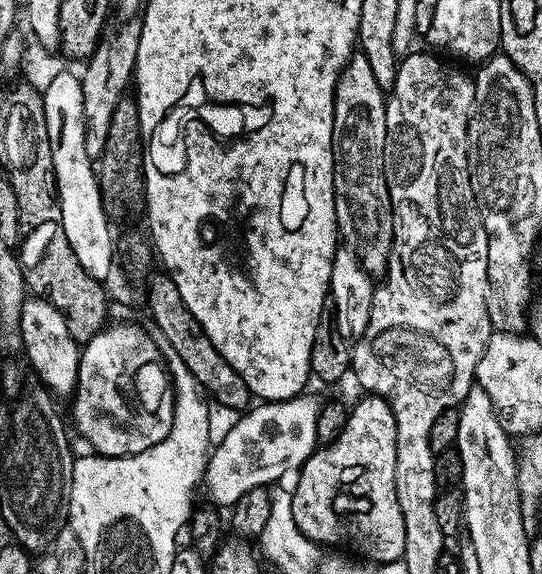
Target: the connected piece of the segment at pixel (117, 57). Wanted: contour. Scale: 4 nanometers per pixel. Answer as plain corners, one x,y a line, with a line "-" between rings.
133,18
119,25
116,36
105,35
96,47
96,53
88,57
86,67
80,76
82,86
82,118
86,134
86,154
93,162
99,161
106,146
106,134
110,134
110,118
114,118
114,106
125,99
127,90
134,80
136,59
138,58
138,38
140,20

